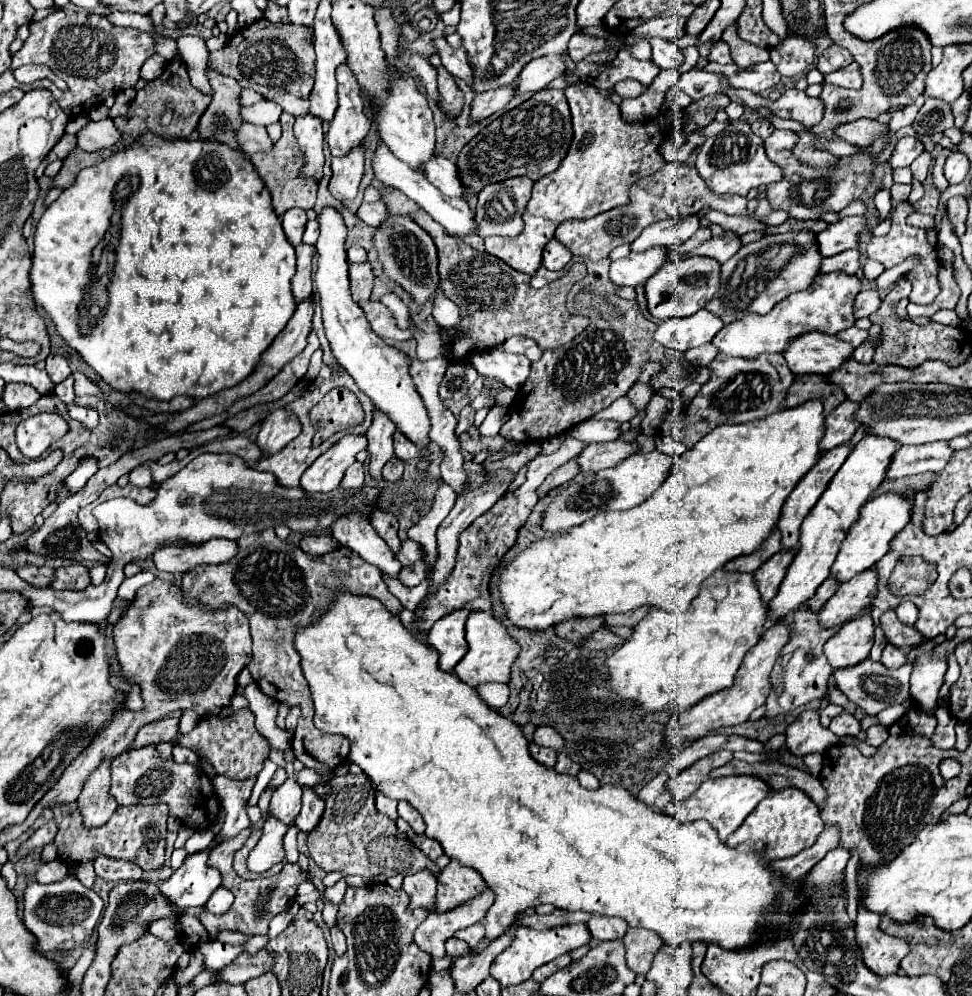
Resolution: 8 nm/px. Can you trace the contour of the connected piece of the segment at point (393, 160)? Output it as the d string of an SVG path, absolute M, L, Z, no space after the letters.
M378 146L376 152L372 154L372 170L374 170L374 178L380 180L384 186L388 188L396 188L400 192L404 192L408 198L412 198L420 208L424 208L436 222L440 222L450 234L454 236L468 236L468 234L476 234L474 232L474 214L468 208L468 202L464 198L450 198L450 196L442 196L442 192L438 192L438 188L434 188L422 174L418 174L416 170L412 170L408 164L402 164L402 160L398 160L386 146Z

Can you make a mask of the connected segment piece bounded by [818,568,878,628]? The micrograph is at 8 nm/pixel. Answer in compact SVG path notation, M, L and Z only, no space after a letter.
M872 568L870 572L862 572L862 576L854 576L854 580L848 580L846 584L838 586L836 594L818 612L820 626L834 628L860 614L866 606L872 604L876 582L878 574Z

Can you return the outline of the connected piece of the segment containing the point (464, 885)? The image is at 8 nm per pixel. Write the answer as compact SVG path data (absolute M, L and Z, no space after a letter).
M452 860L442 870L442 876L438 878L438 894L436 894L438 912L454 910L470 902L472 898L480 896L484 890L486 890L486 884L482 876Z

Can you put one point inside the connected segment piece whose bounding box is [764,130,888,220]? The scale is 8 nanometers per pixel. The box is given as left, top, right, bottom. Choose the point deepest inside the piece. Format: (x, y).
(805, 193)

